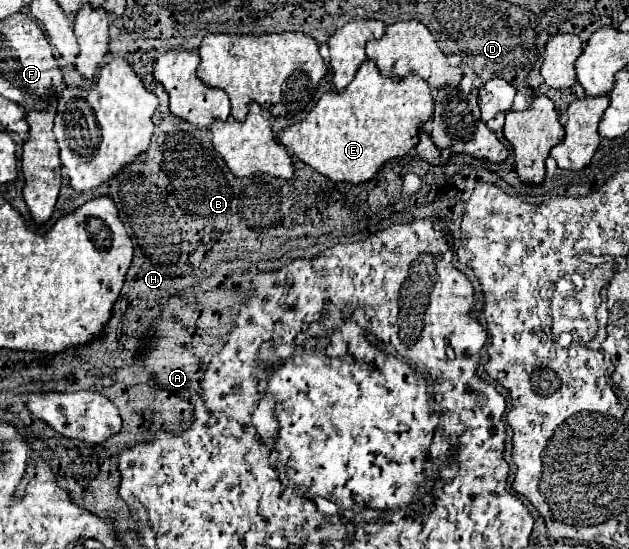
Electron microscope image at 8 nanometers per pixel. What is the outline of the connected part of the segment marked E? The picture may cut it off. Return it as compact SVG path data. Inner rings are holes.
M367 59L345 91L325 91L305 119L281 129L277 139L331 181L361 183L371 179L389 159L407 155L417 145L417 133L431 113L433 95L421 77L407 73L395 81L395 77L381 75L379 67Z

